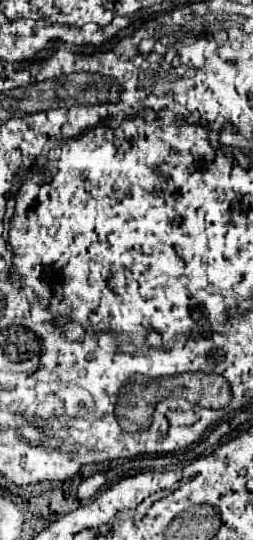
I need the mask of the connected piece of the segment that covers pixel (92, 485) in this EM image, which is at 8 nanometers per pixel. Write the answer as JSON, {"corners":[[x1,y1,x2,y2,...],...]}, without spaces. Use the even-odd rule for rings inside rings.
{"corners":[[93,475,93,477,85,479,85,481,79,485,79,491,77,491,79,499,81,499,81,501,87,501,87,499,95,497,95,495,99,493,99,489,101,489,105,483,107,483,105,475]]}

